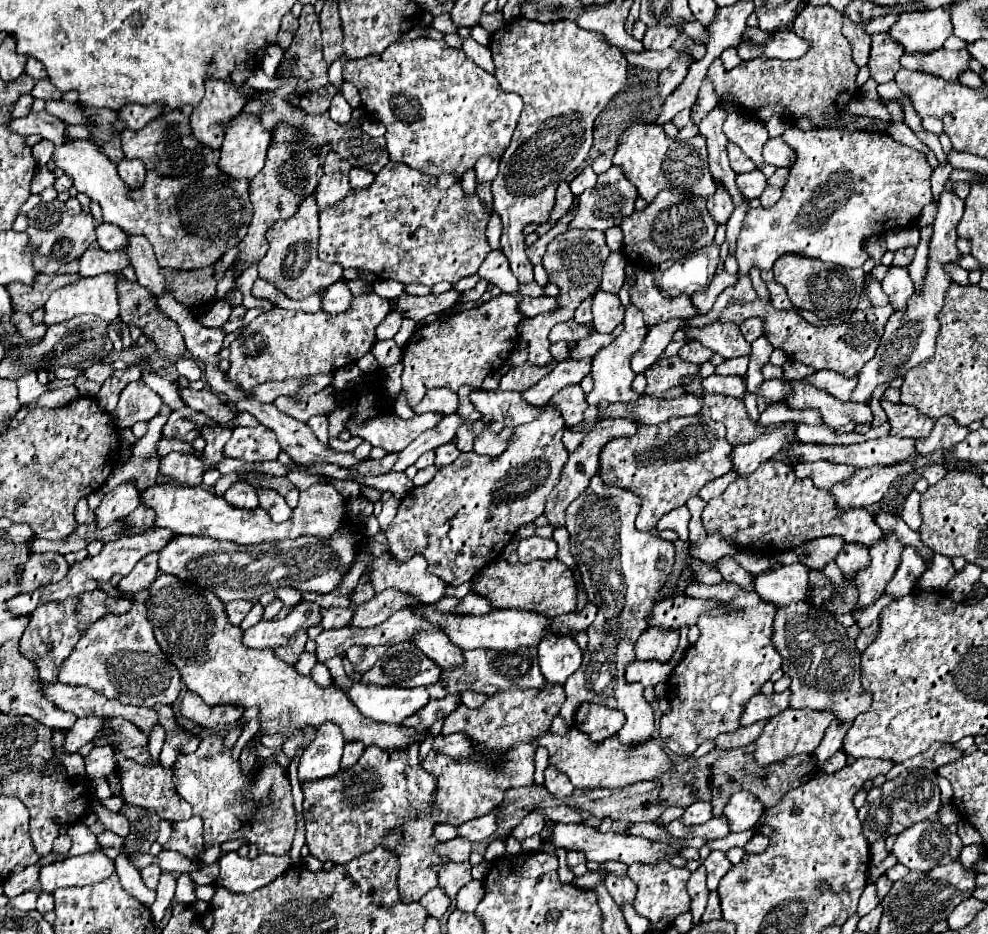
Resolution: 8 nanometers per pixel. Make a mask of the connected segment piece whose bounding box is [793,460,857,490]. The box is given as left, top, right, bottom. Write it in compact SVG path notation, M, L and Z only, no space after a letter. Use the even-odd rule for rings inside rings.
M819 460L819 462L795 464L793 470L799 478L811 478L817 488L831 490L837 482L845 482L845 478L849 478L849 474L853 474L853 470L857 470L857 468L845 466L845 464L833 464L833 462L827 462L827 460Z

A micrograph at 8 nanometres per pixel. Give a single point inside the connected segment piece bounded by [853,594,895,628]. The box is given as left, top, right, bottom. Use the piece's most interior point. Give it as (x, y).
(864, 618)

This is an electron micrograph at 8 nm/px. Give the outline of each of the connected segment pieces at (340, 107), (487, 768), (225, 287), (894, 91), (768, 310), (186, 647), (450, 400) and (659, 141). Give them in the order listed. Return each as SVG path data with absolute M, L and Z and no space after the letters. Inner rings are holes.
M341 92L335 94L335 98L333 98L333 102L331 102L331 108L329 108L331 120L335 120L335 122L339 122L339 124L347 124L347 122L351 120L351 112L353 112L353 108L351 108L349 102L345 100L345 96L343 96Z
M545 680L543 690L505 690L489 696L487 702L475 710L459 706L451 716L447 716L441 734L463 732L475 744L475 754L470 759L457 762L431 750L421 760L423 770L437 776L435 806L441 810L441 822L461 826L463 822L481 818L503 802L507 788L535 784L534 756L537 747L533 742L541 734L549 732L551 720L559 714L563 700L565 688L553 686ZM497 760L504 761L503 768L493 767Z
M231 268L227 270L227 274L225 274L225 278L217 284L217 298L215 300L219 300L219 298L227 298L227 294L231 292L235 288L235 282L233 282L233 274L231 274Z
M893 80L887 82L887 84L879 84L877 90L879 90L879 96L881 96L881 98L901 98L901 96L905 96Z
M756 298L753 302L733 302L721 312L721 322L733 322L741 325L743 320L751 317L760 317L764 321L764 335L775 348L781 348L789 358L799 360L803 364L813 366L815 370L835 370L841 372L845 378L853 378L859 374L859 370L869 362L881 342L883 326L893 314L893 306L881 306L881 308L867 308L853 312L853 318L849 322L837 324L837 326L811 326L805 322L795 308L791 310L778 310L772 306L770 299Z
M159 574L155 582L149 588L149 598L145 602L147 612L149 612L149 622L153 626L153 634L161 650L169 656L169 660L179 668L181 678L187 686L187 690L195 692L197 696L203 698L205 704L217 706L217 704L237 704L237 706L257 706L259 708L259 718L261 718L261 734L281 734L287 736L295 728L303 728L305 724L321 726L323 722L335 722L345 740L361 740L365 746L379 746L379 748L407 748L409 742L415 738L415 742L423 742L427 734L417 734L413 728L405 726L393 726L393 724L381 724L373 722L371 718L365 718L353 702L345 696L343 690L337 690L337 686L317 686L311 676L301 676L293 666L285 664L283 660L277 660L271 650L253 650L245 648L241 644L241 628L231 626L225 614L225 604L209 590L201 590L193 584L187 584L179 578L173 578L169 574Z
M433 388L425 394L425 398L413 408L415 414L423 412L437 412L437 414L455 414L457 412L457 394L447 388Z
M635 120L629 126L629 130L621 134L617 152L613 156L613 164L623 168L627 180L631 180L637 186L639 196L645 198L647 202L653 202L657 192L665 188L671 192L691 192L703 198L709 198L715 192L715 182L707 166L705 138L701 138L701 134L677 142L675 138L665 136L663 126Z

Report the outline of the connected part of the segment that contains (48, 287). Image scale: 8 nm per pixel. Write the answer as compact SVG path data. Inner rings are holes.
M41 274L33 286L25 286L21 282L15 282L15 284L9 284L7 290L9 290L9 296L11 296L11 302L13 302L13 308L17 312L33 312L35 308L41 308L47 298L51 296L51 292L55 292L57 288L65 286L65 284L71 284L71 282L77 282L79 280L79 274L75 276L47 276L47 274Z

